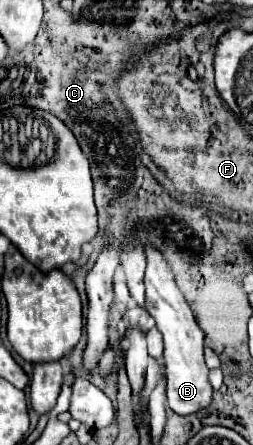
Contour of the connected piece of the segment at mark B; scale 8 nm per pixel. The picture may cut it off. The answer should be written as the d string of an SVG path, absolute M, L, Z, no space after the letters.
M151 244L147 252L147 270L145 270L145 288L147 288L147 312L155 318L157 330L165 340L165 370L167 370L167 404L173 412L187 416L207 408L213 402L213 386L207 380L209 368L203 362L203 332L197 326L189 304L185 302L181 290L177 288L173 274L157 248Z

